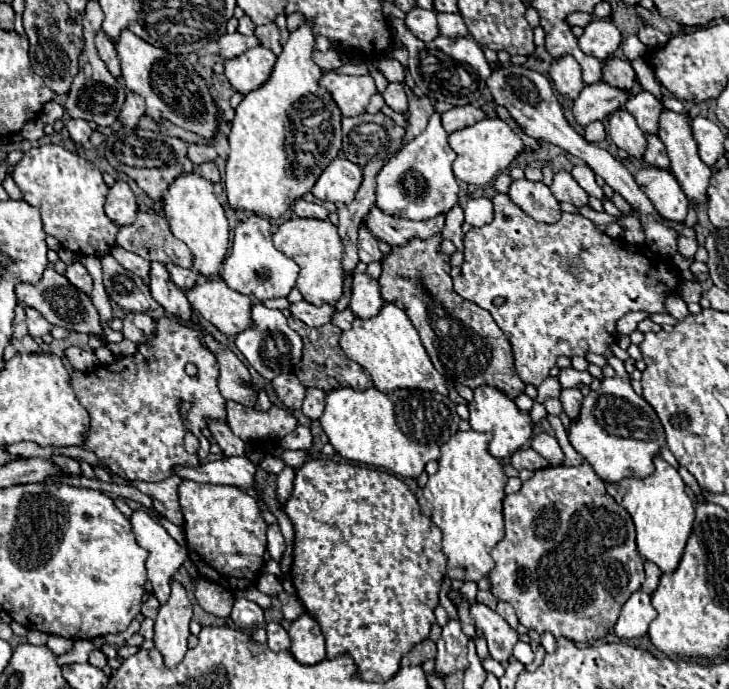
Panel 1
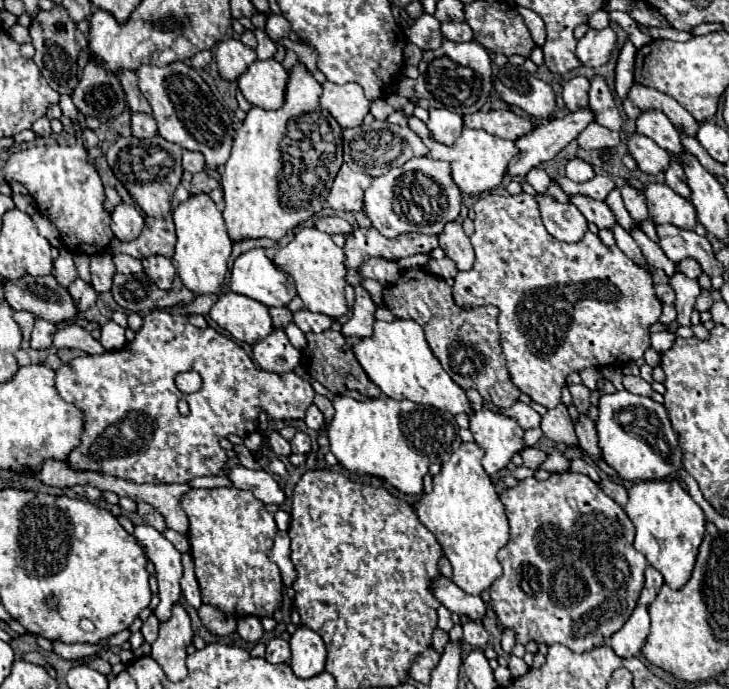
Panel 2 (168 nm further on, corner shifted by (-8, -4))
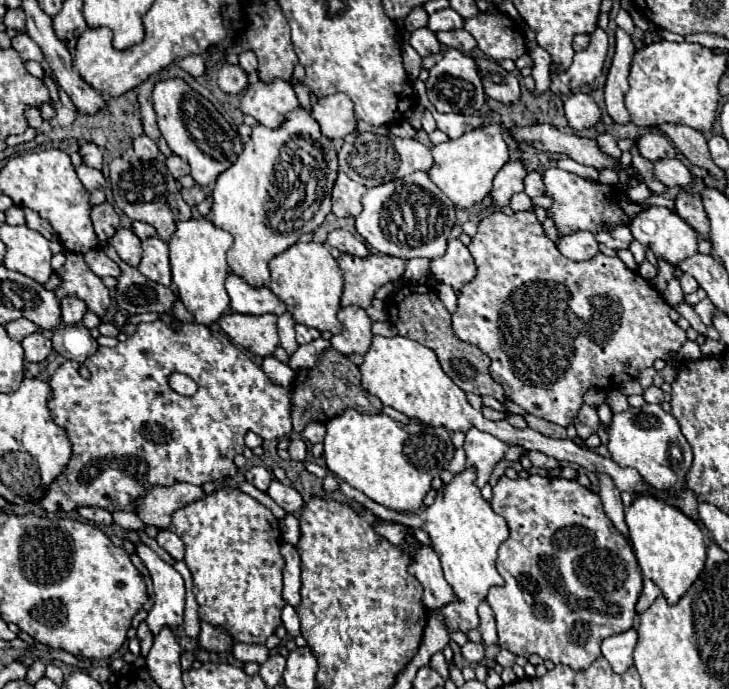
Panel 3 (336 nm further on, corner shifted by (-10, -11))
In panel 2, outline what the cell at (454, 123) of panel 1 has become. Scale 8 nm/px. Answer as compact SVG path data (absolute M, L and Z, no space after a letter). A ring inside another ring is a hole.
M489 110L489 112L475 112L473 116L465 116L467 128L481 128L489 134L495 134L499 138L517 140L525 134L529 134L535 126L529 118L521 118L511 110Z

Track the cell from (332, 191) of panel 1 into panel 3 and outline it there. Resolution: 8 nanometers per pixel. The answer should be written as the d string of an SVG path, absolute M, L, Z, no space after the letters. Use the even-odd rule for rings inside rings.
M339 171L339 177L333 185L333 215L357 217L361 213L361 197L365 189L365 185L349 179L343 171Z

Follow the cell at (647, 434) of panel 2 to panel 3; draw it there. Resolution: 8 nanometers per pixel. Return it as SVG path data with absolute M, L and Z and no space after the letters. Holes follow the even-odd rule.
M643 405L629 407L623 413L613 413L607 427L609 435L609 453L619 467L633 467L639 471L643 481L655 489L669 489L685 479L693 453L683 437L677 419L671 413L665 413L661 405Z

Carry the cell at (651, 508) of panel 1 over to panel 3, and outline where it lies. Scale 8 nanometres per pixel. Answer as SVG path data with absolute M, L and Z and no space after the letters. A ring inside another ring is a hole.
M655 495L637 497L625 513L625 523L643 575L659 585L669 603L677 603L703 571L707 553L705 531L679 507Z

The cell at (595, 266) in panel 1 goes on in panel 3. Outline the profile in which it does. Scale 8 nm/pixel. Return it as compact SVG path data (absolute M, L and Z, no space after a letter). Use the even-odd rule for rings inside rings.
M493 211L491 215L483 217L479 221L477 235L473 237L473 241L469 245L469 251L475 259L477 275L473 281L463 285L457 295L457 311L453 313L453 331L455 331L455 335L459 335L459 339L479 345L491 357L491 377L503 385L505 395L513 403L521 405L531 415L537 415L551 423L567 427L569 423L573 423L573 419L583 403L583 393L589 387L617 387L619 383L623 383L627 379L635 379L643 369L651 367L655 359L665 359L665 355L669 351L679 351L681 345L687 341L685 331L677 323L671 321L669 305L665 303L665 299L639 273L627 269L619 257L607 257L603 253L597 253L589 261L571 261L571 259L563 257L559 253L559 249L555 247L555 243L547 237L535 211L517 211L511 215L507 215L503 211Z

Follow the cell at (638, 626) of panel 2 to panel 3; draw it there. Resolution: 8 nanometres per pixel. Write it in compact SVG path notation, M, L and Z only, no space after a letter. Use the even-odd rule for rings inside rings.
M629 629L625 633L607 637L601 643L601 653L611 663L615 673L625 673L633 665L635 647L637 647L637 631Z

